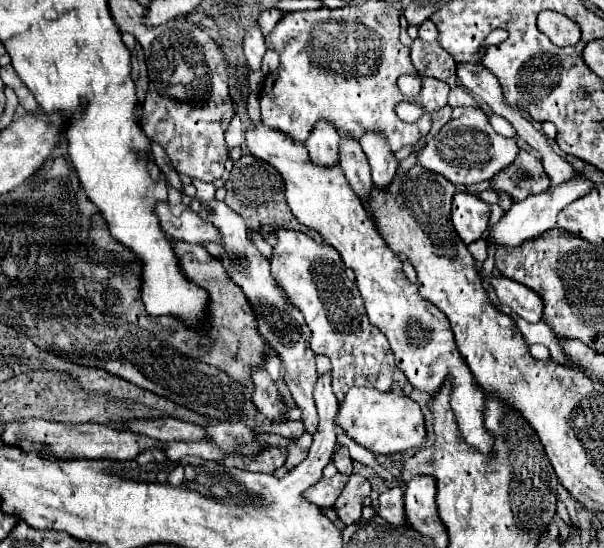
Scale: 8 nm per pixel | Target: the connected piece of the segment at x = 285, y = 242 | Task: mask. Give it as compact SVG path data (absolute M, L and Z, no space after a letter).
M264 226L262 234L270 234L270 232L276 232L276 238L278 238L278 244L274 246L274 252L270 258L272 276L284 288L288 300L302 312L308 328L312 330L310 346L314 350L314 354L324 354L330 358L332 388L334 388L336 398L342 400L352 386L370 386L370 388L380 388L380 390L402 390L406 384L406 376L394 364L394 356L392 356L386 336L376 326L372 326L368 322L358 286L354 282L350 282L348 276L344 274L346 268L344 268L340 254L332 246L316 244L310 236L306 236L304 232L298 232L298 230L286 230L286 228L268 230L268 226Z

